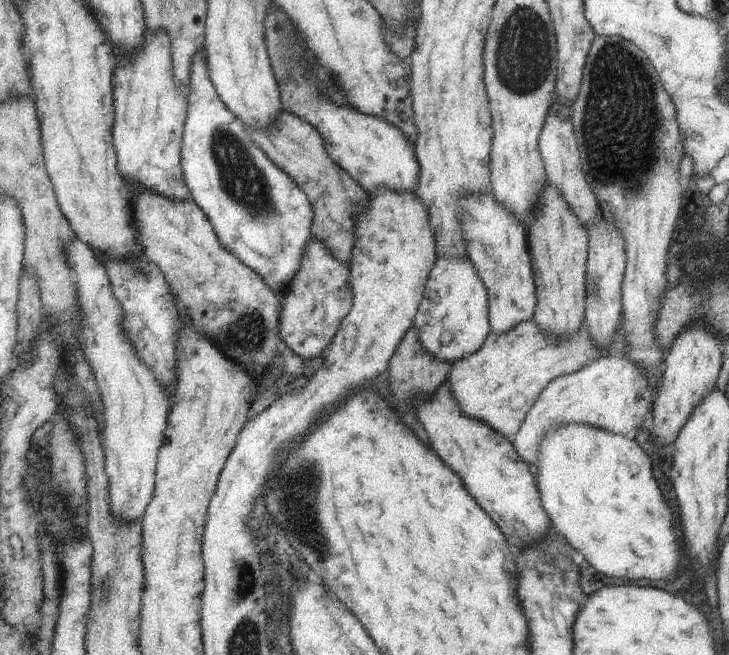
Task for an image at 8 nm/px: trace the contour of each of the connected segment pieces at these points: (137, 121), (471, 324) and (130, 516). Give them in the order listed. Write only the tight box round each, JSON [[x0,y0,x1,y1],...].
[[113,34,191,200],[413,258,489,364],[67,240,171,524]]

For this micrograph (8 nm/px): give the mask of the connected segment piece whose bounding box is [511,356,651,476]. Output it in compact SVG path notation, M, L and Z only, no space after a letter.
M613 356L589 360L579 372L559 376L541 390L535 404L527 410L527 416L523 418L523 424L515 432L511 444L517 452L517 458L521 458L521 462L525 462L535 476L543 438L549 434L549 430L565 428L567 424L579 424L633 440L637 436L637 428L643 428L647 424L649 412L651 390L645 376L639 368L635 368L635 364L631 364L629 360L615 360Z

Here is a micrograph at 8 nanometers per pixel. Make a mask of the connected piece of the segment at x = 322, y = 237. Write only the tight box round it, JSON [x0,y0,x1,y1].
[245,110,371,266]

